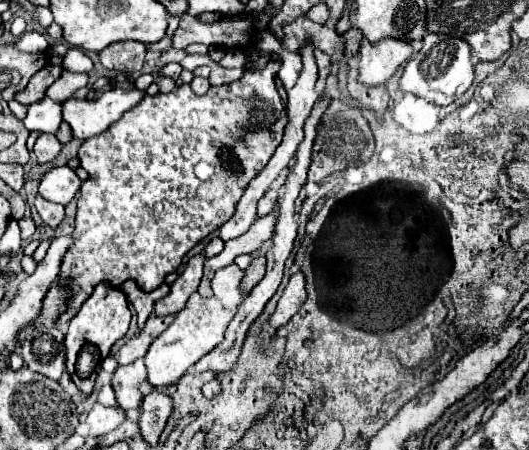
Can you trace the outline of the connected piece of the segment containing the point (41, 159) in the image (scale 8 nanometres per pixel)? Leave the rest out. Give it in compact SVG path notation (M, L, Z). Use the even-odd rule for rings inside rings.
M42 133L38 139L36 139L36 145L34 145L34 153L38 157L38 163L48 163L52 161L62 149L62 143L58 141L56 135L52 133Z

